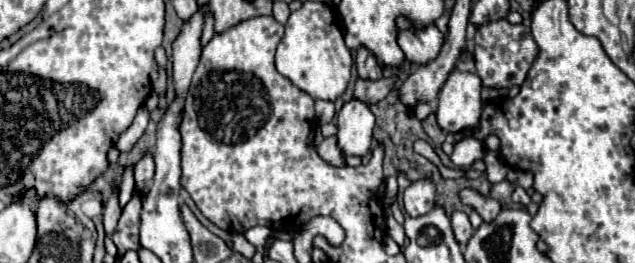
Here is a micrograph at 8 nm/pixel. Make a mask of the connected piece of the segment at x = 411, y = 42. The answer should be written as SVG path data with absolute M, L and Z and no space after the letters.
M400 16L396 18L396 28L398 28L398 46L404 52L406 60L412 64L424 64L436 58L436 54L442 48L442 32L430 24L424 28L416 28L408 18Z

